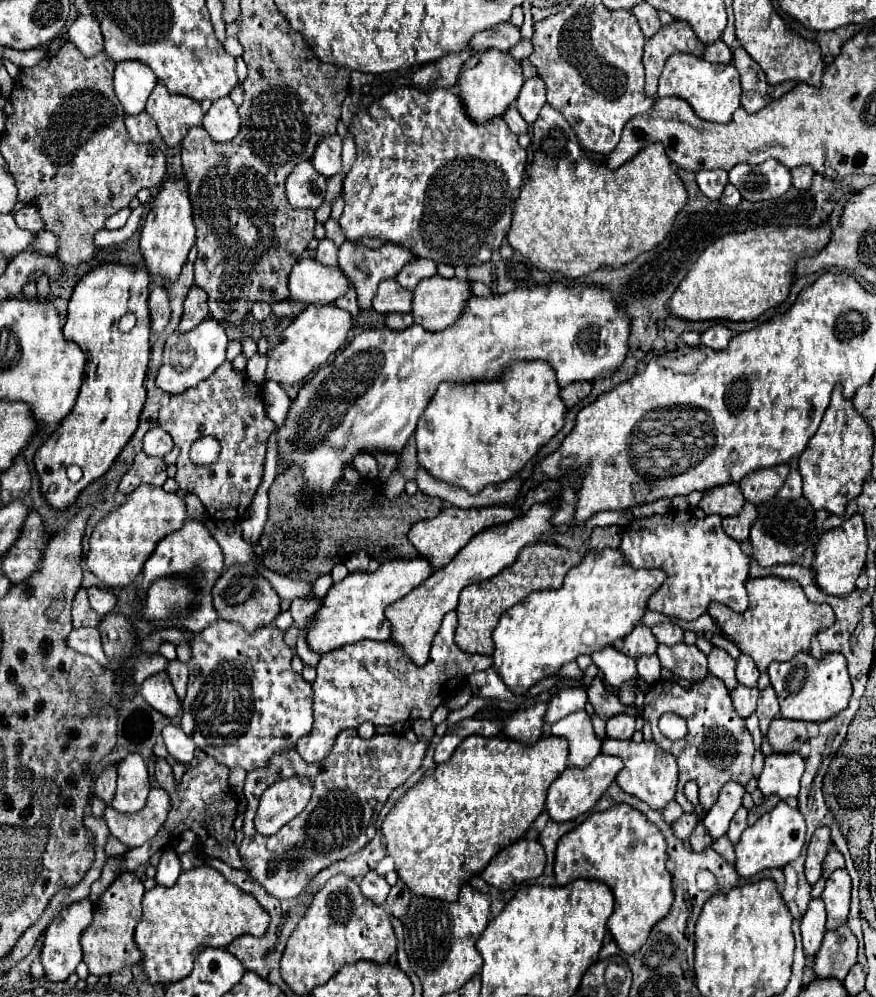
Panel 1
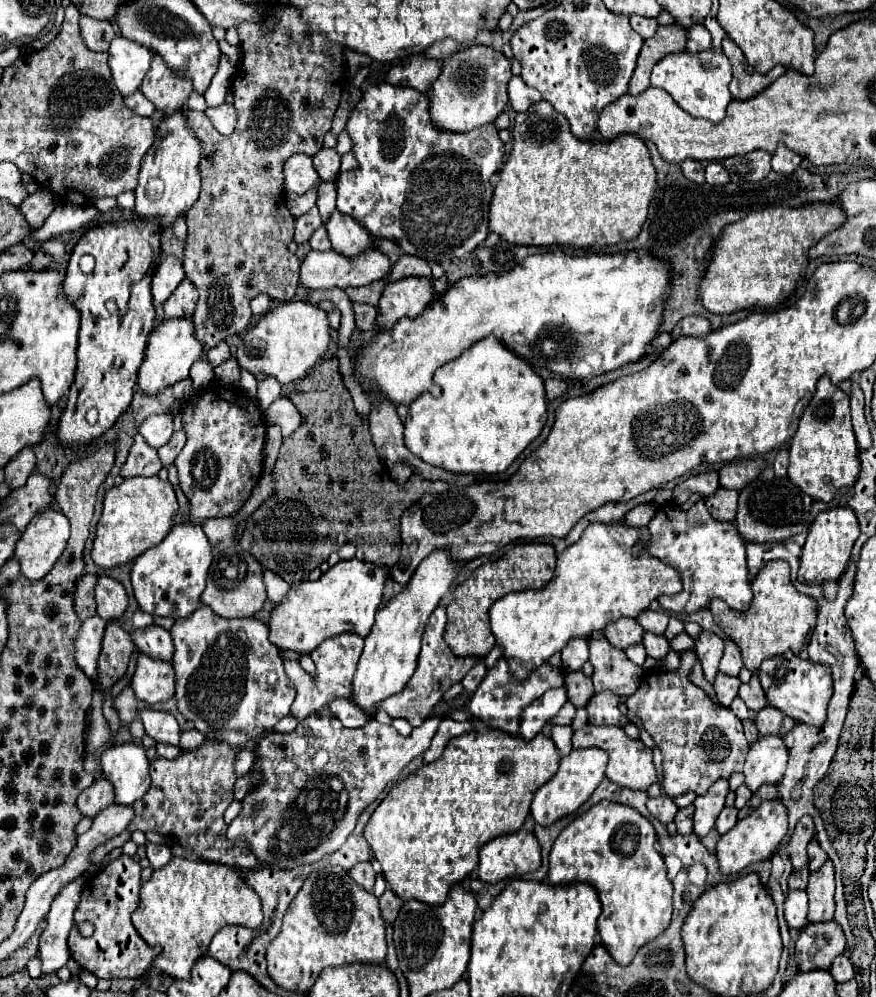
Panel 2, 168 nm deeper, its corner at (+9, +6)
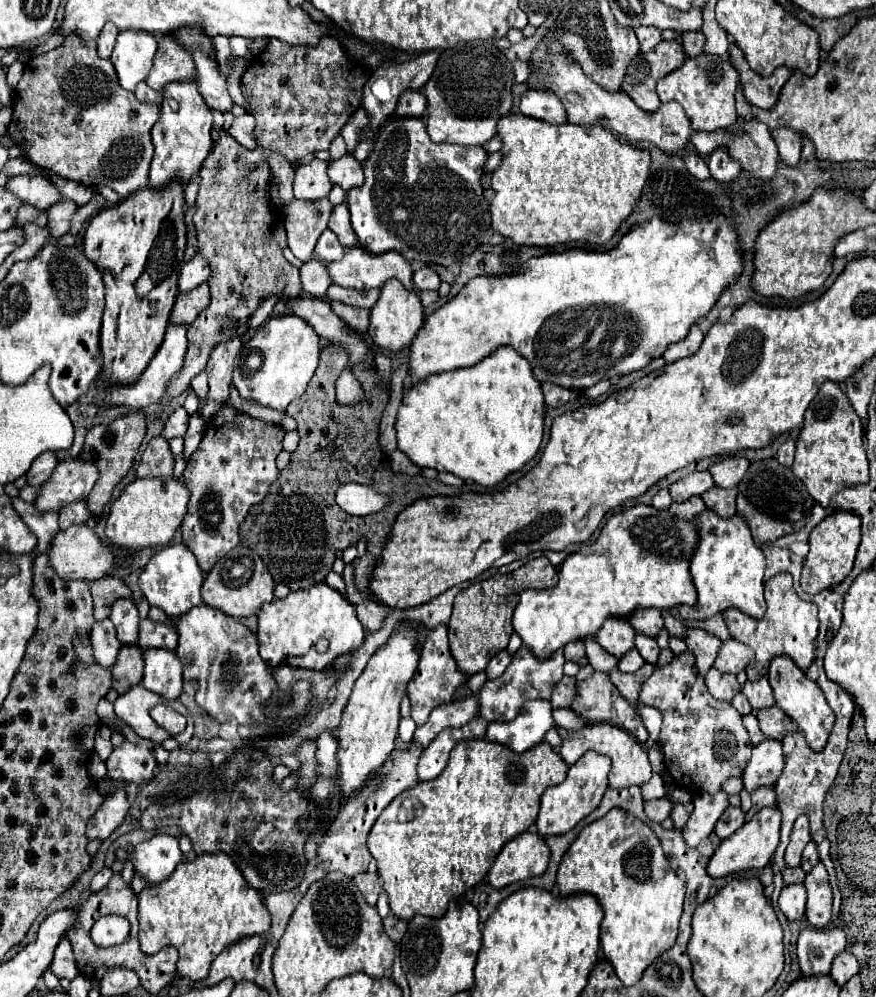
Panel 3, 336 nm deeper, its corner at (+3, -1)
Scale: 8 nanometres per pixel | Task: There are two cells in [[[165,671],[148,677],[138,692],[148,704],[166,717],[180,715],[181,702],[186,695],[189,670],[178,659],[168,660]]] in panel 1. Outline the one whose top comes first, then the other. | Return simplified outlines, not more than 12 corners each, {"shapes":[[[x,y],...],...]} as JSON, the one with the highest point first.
{"shapes":[[[178,659],[168,660],[166,673],[182,702],[189,670]],[[166,671],[148,677],[138,692],[166,717],[181,702]]]}

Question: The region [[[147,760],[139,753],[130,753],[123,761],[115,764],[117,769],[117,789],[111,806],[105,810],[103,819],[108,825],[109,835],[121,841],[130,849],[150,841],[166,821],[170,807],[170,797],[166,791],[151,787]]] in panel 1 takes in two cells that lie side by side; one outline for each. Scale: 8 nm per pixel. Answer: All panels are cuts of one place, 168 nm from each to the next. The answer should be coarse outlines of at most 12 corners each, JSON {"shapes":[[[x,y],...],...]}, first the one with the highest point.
{"shapes":[[[130,753],[115,764],[110,807],[131,815],[146,806],[152,788],[146,762]],[[154,786],[131,815],[108,807],[109,835],[130,849],[150,841],[166,821],[170,797]]]}

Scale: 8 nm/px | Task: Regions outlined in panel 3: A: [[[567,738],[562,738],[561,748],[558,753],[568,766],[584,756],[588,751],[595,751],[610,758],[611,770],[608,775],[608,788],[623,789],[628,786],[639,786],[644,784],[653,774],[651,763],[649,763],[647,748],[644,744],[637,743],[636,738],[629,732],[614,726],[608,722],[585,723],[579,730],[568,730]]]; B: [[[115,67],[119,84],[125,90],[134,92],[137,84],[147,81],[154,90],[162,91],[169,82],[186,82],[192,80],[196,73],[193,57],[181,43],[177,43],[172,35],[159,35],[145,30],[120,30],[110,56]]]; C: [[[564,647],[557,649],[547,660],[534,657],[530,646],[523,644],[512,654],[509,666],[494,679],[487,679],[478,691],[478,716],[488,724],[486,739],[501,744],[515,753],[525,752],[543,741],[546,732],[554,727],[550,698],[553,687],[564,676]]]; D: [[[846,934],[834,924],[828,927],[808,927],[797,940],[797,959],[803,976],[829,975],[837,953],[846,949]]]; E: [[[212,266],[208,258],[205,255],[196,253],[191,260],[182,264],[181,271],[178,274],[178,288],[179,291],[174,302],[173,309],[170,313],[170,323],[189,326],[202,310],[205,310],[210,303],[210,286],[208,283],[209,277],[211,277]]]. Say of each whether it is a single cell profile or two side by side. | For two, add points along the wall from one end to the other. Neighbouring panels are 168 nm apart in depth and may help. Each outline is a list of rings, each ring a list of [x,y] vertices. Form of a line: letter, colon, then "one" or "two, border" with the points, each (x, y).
A: one
B: two, border (157, 36), (156, 50), (152, 58), (152, 65), (145, 78), (146, 80)
C: two, border (549, 700), (527, 699), (511, 720), (495, 720), (490, 723)
D: one
E: two, border (207, 283), (203, 282), (188, 291), (180, 291), (178, 293)

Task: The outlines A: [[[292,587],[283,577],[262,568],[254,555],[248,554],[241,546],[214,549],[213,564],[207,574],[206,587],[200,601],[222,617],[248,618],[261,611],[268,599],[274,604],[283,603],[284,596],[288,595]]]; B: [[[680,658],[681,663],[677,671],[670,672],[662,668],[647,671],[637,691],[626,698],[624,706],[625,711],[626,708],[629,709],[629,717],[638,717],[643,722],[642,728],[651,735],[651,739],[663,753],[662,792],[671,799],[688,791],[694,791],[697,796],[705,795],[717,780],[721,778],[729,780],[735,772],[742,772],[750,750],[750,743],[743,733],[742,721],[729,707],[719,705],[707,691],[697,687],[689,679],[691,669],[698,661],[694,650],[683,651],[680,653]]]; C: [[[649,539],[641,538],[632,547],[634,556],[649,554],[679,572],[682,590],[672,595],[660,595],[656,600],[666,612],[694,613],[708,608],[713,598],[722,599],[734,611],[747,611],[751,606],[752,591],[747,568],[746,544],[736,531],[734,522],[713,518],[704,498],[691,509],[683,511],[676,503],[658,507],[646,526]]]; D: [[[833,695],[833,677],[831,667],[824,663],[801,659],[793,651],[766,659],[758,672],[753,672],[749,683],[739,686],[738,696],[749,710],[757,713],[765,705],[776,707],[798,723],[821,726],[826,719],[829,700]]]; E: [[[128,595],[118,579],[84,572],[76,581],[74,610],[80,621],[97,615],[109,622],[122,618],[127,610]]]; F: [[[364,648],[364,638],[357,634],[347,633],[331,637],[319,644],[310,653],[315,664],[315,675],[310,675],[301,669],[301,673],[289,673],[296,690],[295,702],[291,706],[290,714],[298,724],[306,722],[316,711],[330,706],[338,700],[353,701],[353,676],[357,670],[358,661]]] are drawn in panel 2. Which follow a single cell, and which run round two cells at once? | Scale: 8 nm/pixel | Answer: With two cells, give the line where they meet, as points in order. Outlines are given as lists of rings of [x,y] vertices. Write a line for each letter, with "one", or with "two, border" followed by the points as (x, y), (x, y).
A: two, border (262, 568), (262, 582), (268, 598)
B: one
C: one
D: two, border (758, 672), (757, 675), (768, 704)
E: two, border (98, 576), (95, 579), (93, 589), (96, 614)
F: one

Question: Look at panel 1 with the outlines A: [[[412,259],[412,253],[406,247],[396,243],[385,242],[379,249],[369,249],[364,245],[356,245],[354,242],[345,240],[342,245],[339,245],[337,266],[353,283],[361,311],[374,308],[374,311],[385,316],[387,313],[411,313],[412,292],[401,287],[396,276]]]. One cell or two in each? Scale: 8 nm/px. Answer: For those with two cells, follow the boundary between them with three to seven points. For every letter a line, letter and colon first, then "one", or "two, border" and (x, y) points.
A: two, border (395, 278), (385, 278), (376, 287), (371, 299), (372, 307)

